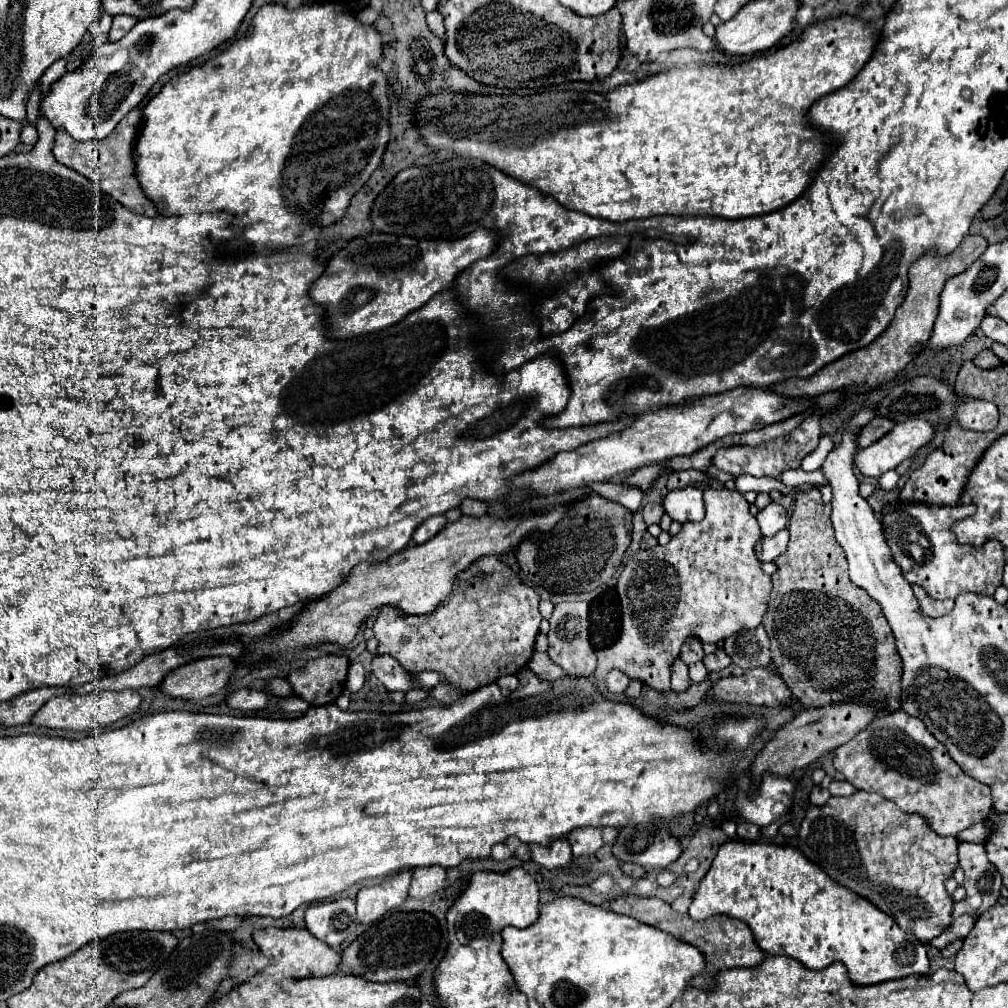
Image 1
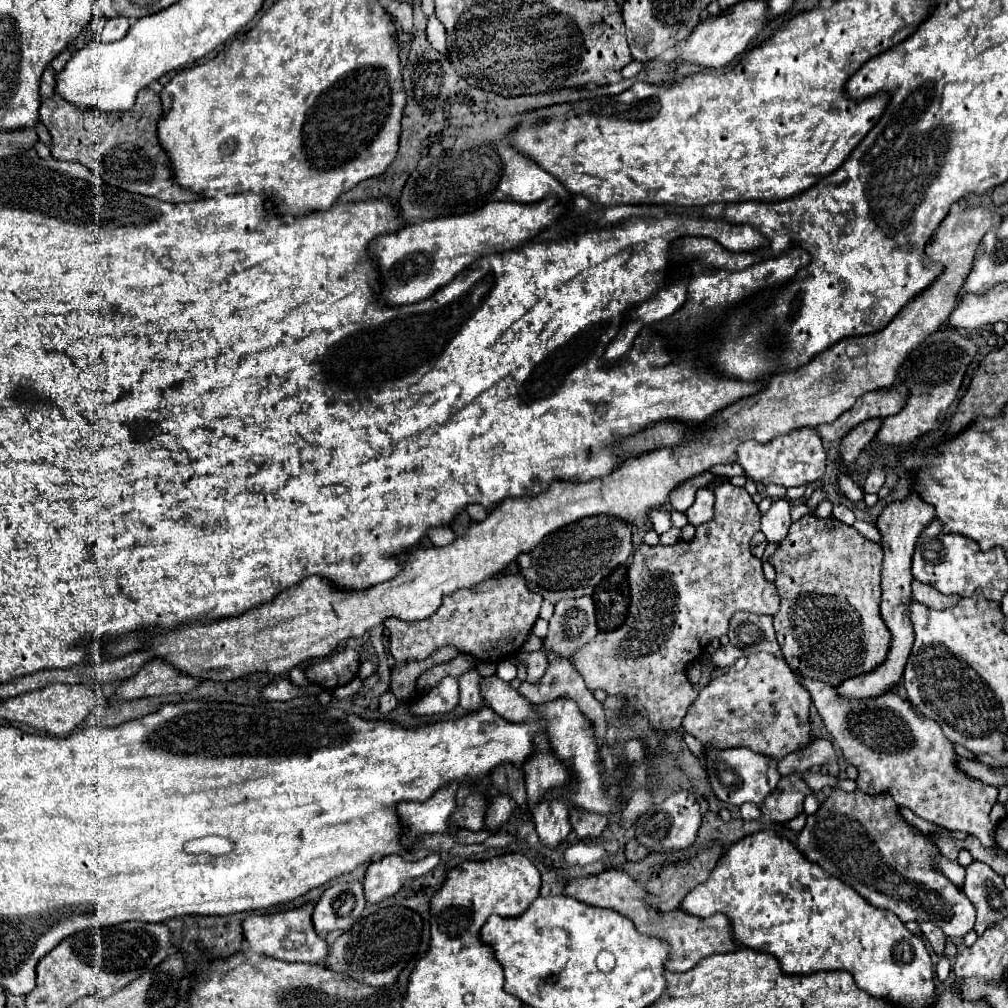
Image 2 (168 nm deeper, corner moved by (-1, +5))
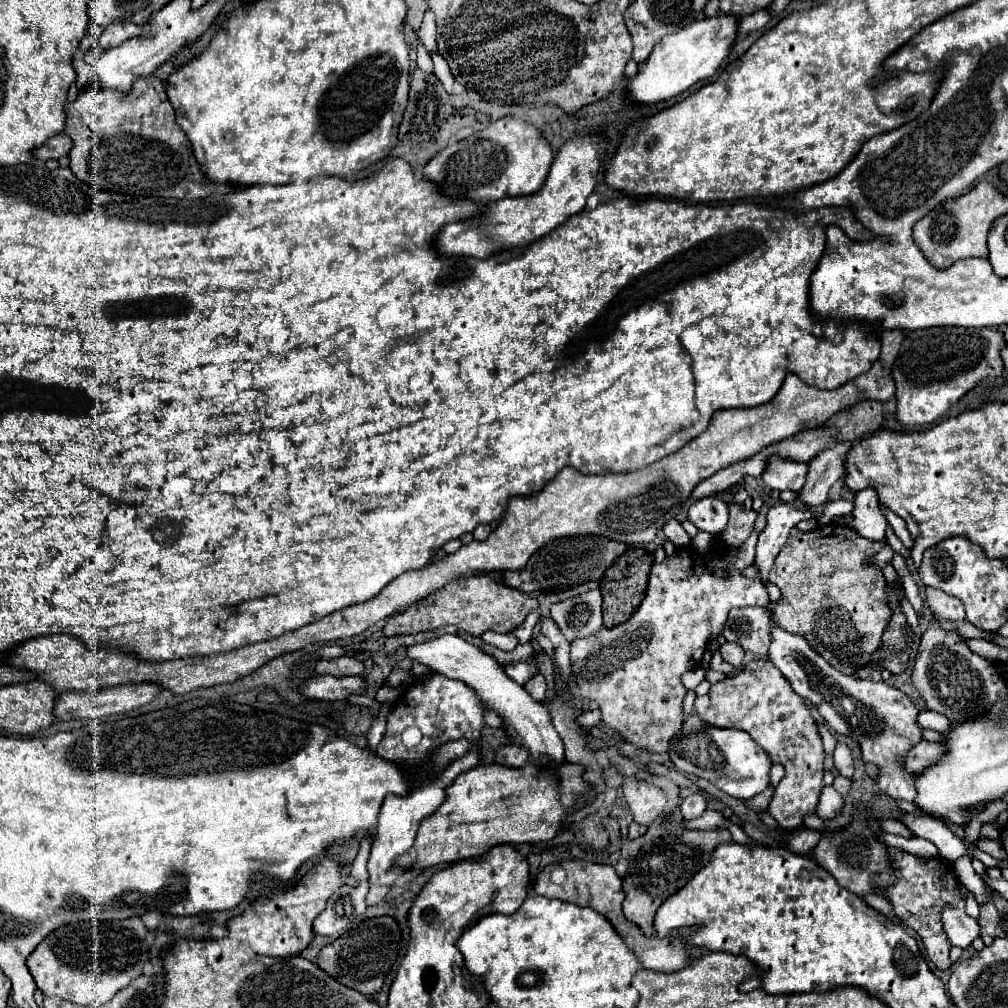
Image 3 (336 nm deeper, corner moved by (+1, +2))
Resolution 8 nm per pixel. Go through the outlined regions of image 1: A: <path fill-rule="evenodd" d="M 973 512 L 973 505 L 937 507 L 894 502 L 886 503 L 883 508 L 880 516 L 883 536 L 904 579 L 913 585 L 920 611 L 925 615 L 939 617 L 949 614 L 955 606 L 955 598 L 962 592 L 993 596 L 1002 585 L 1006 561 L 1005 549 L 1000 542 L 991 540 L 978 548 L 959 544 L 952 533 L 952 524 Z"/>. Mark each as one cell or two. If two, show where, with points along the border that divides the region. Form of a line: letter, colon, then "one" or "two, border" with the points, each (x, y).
A: two, border (913, 585), (919, 585), (934, 599), (954, 599)

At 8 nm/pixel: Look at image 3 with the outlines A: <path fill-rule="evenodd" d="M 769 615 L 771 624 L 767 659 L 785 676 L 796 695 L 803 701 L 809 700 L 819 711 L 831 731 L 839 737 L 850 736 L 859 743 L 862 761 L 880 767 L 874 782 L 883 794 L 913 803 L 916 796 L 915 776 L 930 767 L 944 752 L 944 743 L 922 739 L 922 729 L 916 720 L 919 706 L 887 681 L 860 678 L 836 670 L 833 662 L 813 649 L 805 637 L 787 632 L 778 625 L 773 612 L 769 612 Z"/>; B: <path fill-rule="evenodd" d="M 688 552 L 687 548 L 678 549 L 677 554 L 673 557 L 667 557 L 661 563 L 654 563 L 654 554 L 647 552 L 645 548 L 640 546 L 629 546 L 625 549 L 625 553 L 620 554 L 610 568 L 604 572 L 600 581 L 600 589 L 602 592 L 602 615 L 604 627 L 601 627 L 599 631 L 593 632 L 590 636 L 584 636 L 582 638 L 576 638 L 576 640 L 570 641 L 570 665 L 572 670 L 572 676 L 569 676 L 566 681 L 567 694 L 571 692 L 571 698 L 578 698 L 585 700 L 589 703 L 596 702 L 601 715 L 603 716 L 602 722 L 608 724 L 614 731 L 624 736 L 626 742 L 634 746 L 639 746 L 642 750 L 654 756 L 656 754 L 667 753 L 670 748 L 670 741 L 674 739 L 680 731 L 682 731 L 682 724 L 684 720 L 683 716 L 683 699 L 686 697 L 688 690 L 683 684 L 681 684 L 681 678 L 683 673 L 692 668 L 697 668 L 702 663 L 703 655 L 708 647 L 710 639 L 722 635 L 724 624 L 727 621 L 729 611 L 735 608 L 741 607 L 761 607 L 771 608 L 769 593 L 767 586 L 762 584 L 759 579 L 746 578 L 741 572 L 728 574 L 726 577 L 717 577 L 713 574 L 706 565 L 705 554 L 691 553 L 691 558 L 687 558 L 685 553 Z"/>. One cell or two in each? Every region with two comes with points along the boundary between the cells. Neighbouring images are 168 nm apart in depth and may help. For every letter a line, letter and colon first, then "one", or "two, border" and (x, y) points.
A: two, border (921, 738), (901, 757), (902, 767), (915, 775)
B: two, border (654, 563), (650, 567), (647, 587), (638, 607), (626, 620), (613, 627), (604, 627)

